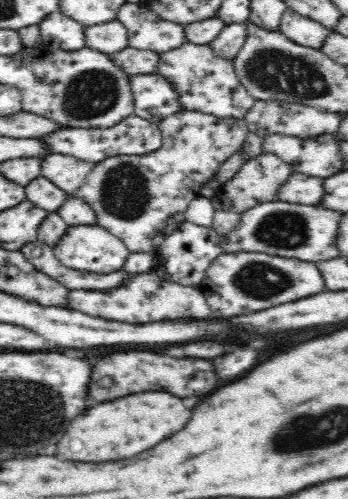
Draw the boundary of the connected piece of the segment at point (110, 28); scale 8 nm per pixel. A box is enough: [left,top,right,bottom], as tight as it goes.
[84,21,128,55]

